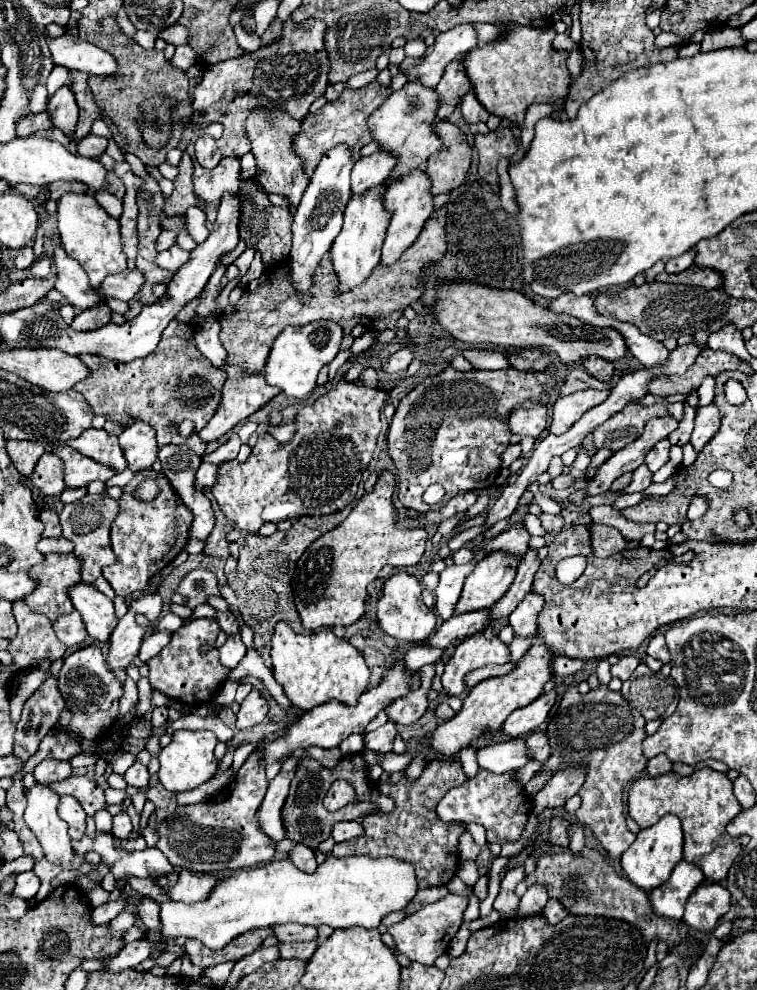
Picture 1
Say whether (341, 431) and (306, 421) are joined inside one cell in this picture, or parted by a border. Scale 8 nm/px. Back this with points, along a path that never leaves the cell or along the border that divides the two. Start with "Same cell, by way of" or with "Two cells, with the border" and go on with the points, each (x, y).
Same cell, by way of (309, 429)

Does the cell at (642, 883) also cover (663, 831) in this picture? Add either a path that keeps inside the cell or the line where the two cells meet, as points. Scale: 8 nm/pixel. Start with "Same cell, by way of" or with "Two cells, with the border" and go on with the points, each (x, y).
Same cell, by way of (651, 861)

